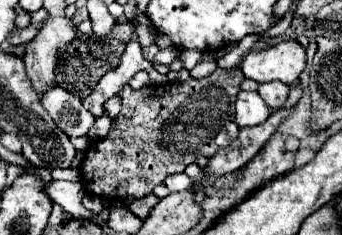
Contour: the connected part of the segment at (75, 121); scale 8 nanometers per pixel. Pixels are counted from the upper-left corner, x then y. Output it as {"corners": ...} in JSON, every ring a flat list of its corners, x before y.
{"corners":[[49,87,41,95,41,105,47,109,55,125,69,137,87,135,95,123,93,115,83,107,81,99,73,93,63,91,61,87]]}

